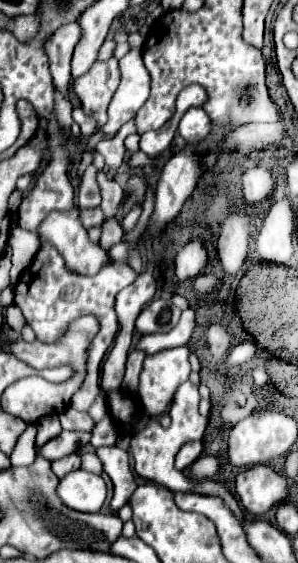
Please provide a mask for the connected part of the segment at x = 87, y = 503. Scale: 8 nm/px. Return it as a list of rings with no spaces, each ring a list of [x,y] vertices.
[[[77,469],[61,479],[57,493],[71,509],[83,513],[97,513],[103,507],[107,485],[99,475]]]

